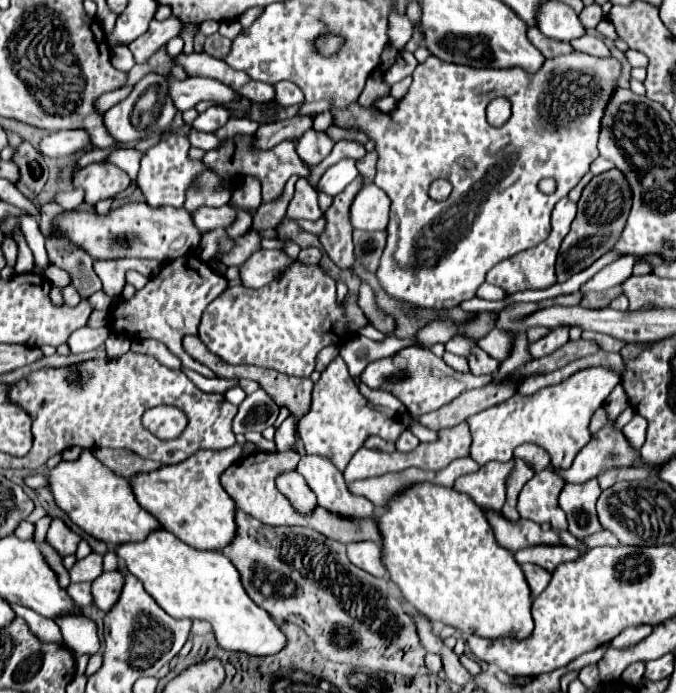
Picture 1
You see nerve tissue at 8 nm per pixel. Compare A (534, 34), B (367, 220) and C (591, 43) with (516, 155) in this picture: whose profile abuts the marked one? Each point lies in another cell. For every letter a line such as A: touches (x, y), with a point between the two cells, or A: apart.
A: touches (560, 55)
B: touches (388, 200)
C: touches (592, 55)

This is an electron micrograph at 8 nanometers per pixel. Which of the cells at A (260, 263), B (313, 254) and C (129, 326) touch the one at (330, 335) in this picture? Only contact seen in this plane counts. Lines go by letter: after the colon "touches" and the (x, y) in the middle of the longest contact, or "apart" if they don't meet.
A: touches (269, 283)
B: touches (306, 263)
C: touches (207, 306)

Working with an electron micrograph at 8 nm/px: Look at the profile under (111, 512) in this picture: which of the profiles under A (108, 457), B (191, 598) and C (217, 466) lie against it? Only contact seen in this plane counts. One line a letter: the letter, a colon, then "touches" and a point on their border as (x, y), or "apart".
A: touches (108, 467)
B: touches (139, 541)
C: touches (143, 506)

